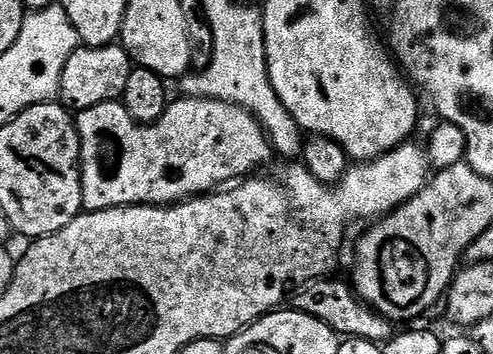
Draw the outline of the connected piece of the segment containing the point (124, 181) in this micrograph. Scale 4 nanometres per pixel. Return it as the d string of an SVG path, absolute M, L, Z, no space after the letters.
M181 96L178 102L177 99L170 101L163 114L148 124L135 121L120 101L104 102L95 108L82 110L75 121L77 135L81 137L81 204L86 211L110 210L112 206L167 206L183 202L260 171L257 169L275 154L255 115L233 102L214 98Z

